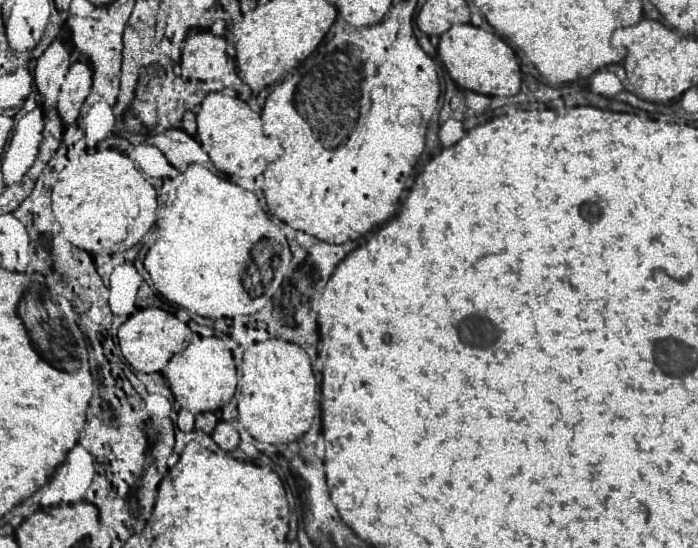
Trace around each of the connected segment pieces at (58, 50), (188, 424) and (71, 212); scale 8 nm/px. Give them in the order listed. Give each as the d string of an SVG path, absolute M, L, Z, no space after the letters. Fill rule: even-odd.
M62 30L60 38L48 44L42 56L34 64L34 84L38 86L38 96L44 106L54 106L56 94L64 82L64 74L70 66L70 44L66 42L66 32Z
M180 410L178 412L178 420L176 420L176 424L178 424L178 428L180 430L192 430L194 428L194 422L196 422L196 416L190 412L190 410Z
M100 148L68 164L60 172L60 178L52 188L50 200L52 200L52 214L62 224L66 240L90 254L114 254L122 248L130 248L154 226L158 218L156 188L144 178L144 174L136 170L134 162L116 148Z

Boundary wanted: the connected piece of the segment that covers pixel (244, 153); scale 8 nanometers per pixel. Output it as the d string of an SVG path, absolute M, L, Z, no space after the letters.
M208 92L198 110L198 138L206 148L214 166L228 176L256 178L270 162L284 154L284 148L276 136L266 136L262 130L260 114L250 110L250 106L226 92Z

